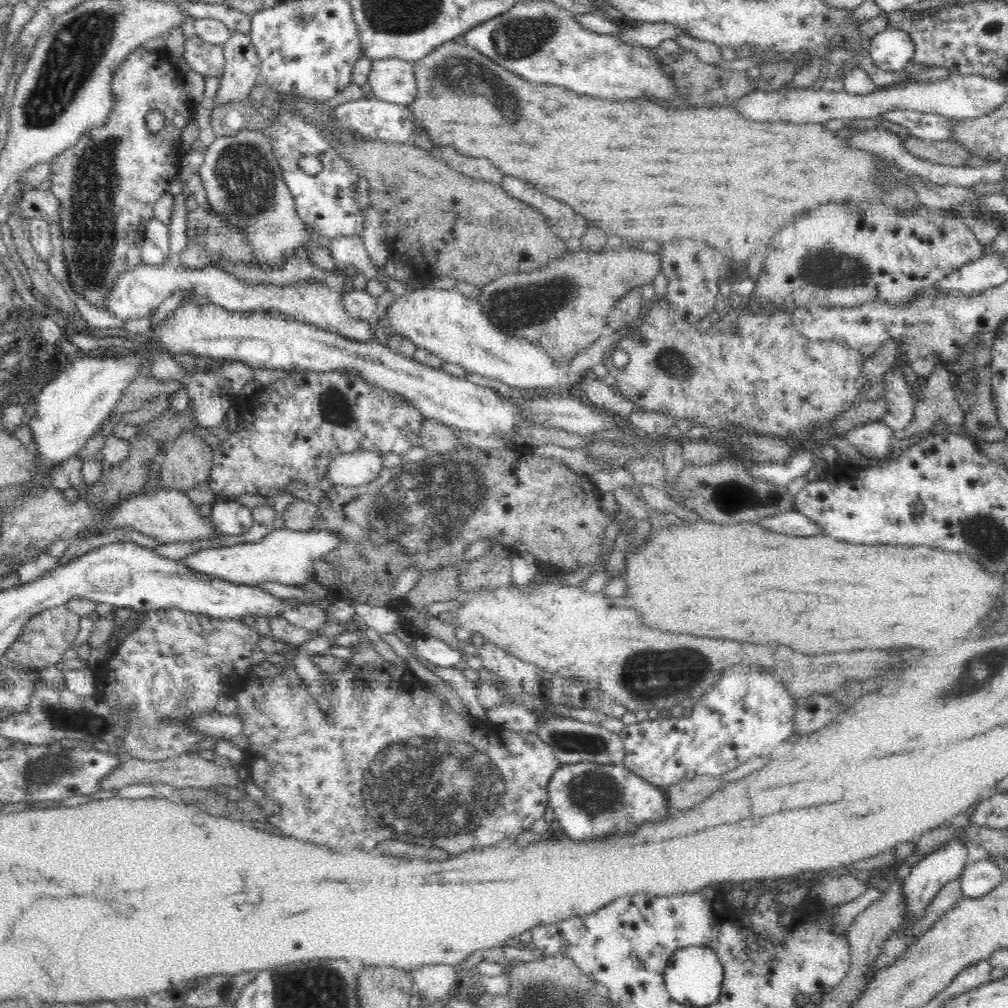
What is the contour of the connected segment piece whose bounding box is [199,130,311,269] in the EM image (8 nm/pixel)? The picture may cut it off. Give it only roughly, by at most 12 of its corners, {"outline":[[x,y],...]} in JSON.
{"outline":[[216,137],[199,168],[212,210],[260,269],[310,240],[270,137]]}

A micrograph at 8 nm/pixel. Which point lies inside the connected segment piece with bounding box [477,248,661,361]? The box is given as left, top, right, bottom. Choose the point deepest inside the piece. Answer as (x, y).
(563, 307)

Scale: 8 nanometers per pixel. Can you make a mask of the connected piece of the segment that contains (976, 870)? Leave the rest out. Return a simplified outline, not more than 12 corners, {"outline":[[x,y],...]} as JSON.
{"outline":[[990,857],[961,872],[967,898],[981,898],[1006,876]]}

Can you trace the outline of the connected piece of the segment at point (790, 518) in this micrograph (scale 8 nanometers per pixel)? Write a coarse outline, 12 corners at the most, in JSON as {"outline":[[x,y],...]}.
{"outline":[[798,510],[764,516],[758,525],[788,536],[818,536],[820,524]]}

